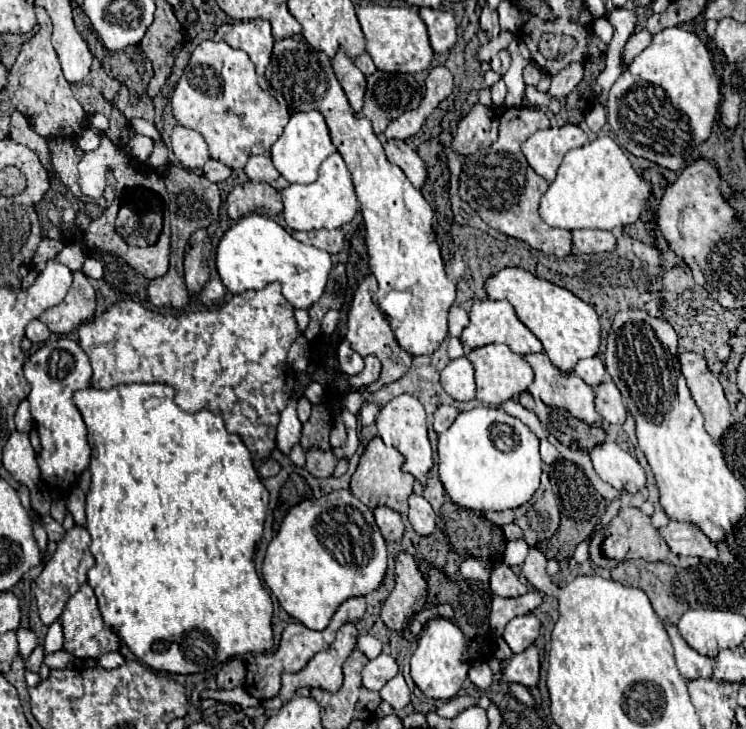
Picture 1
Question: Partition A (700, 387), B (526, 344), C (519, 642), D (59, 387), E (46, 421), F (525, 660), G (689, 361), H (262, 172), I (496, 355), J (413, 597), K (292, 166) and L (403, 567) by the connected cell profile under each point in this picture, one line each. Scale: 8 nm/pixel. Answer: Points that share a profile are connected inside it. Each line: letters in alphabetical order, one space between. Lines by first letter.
A G
B
C
D E
F
H
I
J L
K

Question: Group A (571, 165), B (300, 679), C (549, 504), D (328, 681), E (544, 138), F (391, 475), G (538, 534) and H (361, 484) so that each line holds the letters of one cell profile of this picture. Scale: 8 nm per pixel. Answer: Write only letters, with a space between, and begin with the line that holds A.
A
B D
C G
E
F H

